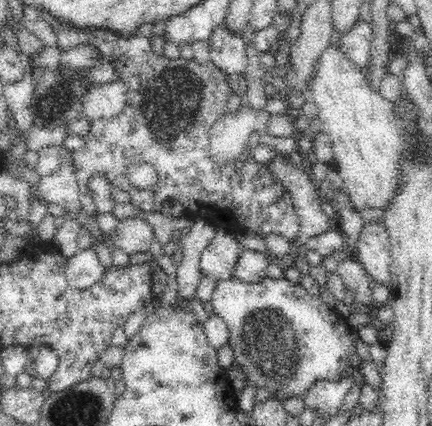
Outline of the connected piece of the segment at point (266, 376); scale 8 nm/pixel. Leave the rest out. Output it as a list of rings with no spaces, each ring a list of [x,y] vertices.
[[[266,277],[256,283],[238,279],[216,281],[211,299],[212,312],[222,317],[230,331],[228,344],[234,351],[234,363],[242,367],[248,385],[268,388],[273,400],[286,401],[290,397],[304,397],[317,381],[339,382],[350,368],[350,354],[355,349],[356,331],[338,311],[328,308],[320,296],[312,296],[300,282]]]

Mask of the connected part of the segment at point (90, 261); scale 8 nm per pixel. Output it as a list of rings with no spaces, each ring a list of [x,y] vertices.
[[[94,249],[79,250],[65,260],[65,275],[72,289],[88,289],[103,278],[105,269]]]

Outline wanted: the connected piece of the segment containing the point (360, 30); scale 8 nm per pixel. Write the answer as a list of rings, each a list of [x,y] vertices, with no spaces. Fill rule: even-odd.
[[[360,17],[356,20],[350,32],[342,34],[338,45],[341,51],[359,71],[365,71],[371,60],[373,30],[371,23],[366,23]]]

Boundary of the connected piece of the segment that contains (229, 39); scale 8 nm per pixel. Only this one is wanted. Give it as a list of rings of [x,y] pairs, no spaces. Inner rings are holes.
[[[223,24],[214,29],[210,35],[209,58],[226,74],[242,78],[246,74],[246,43],[241,34],[230,32]]]

